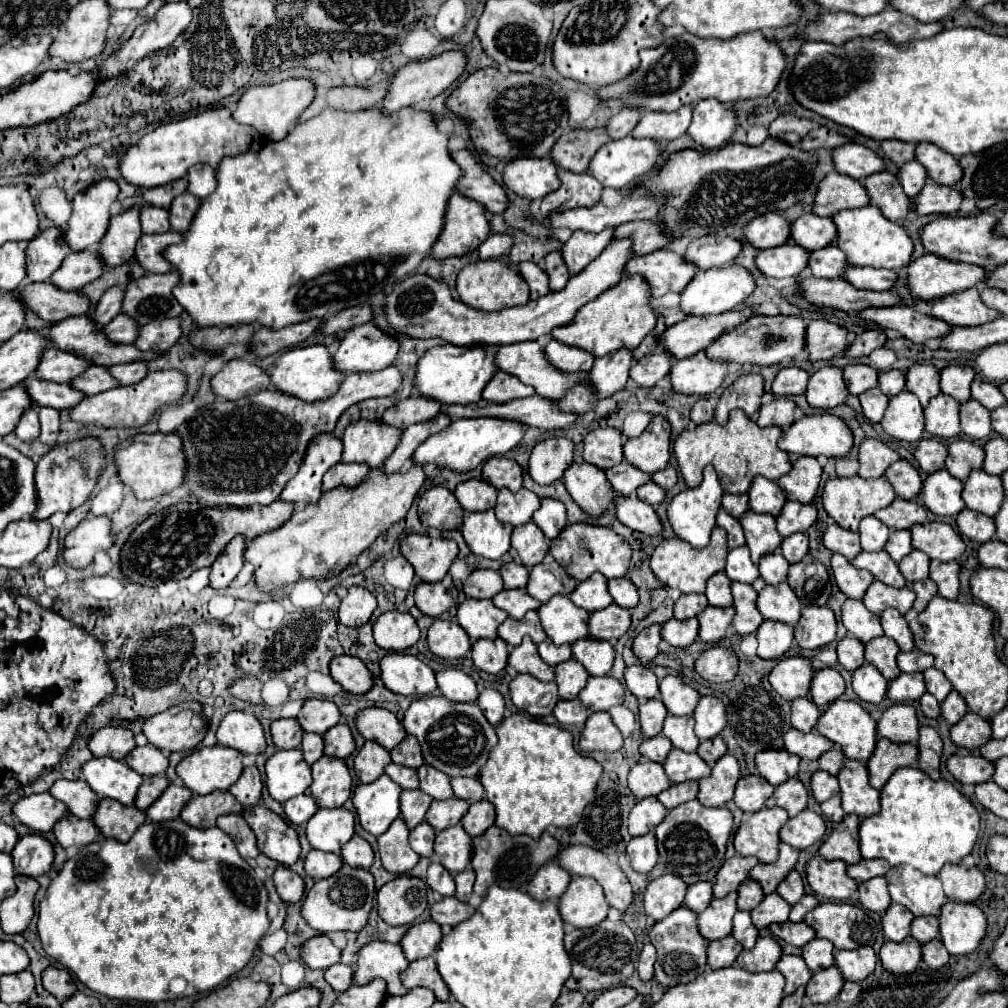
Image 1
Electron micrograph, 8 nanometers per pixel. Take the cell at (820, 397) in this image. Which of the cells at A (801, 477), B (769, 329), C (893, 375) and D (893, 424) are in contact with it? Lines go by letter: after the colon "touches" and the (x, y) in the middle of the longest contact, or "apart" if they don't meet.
A: apart
B: apart
C: apart
D: apart

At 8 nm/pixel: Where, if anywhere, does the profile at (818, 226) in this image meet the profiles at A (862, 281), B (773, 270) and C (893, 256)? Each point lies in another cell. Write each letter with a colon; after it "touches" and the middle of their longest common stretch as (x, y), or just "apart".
A: apart
B: touches (799, 246)
C: touches (835, 229)

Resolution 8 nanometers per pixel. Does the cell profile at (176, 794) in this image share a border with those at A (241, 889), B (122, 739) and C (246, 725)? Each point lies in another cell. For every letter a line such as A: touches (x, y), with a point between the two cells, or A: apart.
A: touches (161, 820)
B: apart
C: apart

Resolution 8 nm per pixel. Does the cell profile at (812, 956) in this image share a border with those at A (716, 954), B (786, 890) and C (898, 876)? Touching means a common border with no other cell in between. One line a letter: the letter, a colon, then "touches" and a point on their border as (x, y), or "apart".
A: apart
B: apart
C: apart

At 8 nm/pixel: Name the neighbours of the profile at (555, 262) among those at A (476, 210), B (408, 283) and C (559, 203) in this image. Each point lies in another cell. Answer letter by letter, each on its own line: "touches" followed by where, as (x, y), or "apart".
A: apart
B: touches (561, 288)
C: apart

